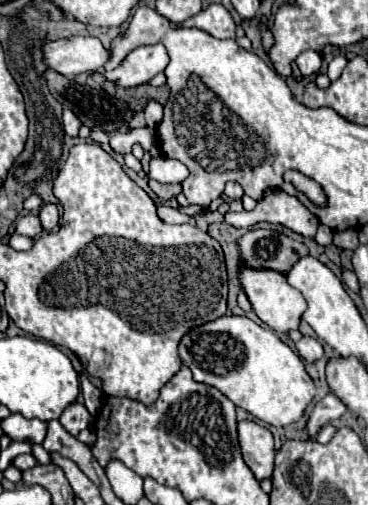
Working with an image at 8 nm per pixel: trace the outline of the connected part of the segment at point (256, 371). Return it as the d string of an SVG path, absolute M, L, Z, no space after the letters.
M219 316L213 322L191 328L179 342L179 356L183 364L193 372L193 380L201 384L209 384L223 392L235 406L247 410L257 420L271 426L287 426L299 420L315 394L313 380L305 372L303 360L279 340L275 330L267 326L259 326L247 316Z

